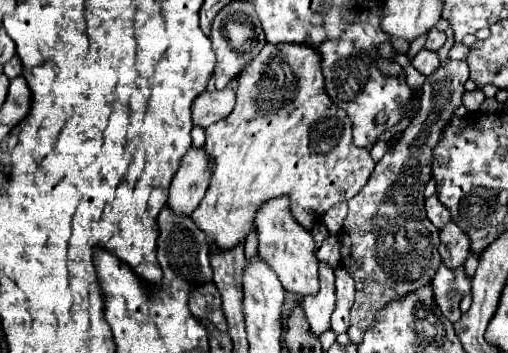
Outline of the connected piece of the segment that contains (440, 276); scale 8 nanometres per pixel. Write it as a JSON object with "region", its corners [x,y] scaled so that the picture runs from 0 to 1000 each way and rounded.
{"region":[[[866,754],[854,793],[850,793],[850,827],[854,827],[854,856],[870,878],[870,890],[886,912],[906,907],[906,844],[925,827],[925,788],[913,776],[913,759],[874,759]]]}

